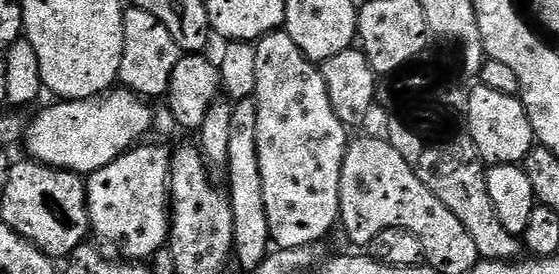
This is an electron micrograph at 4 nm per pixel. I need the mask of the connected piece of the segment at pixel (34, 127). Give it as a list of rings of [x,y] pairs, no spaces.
[[[114,87],[86,101],[62,101],[45,109],[23,133],[23,146],[30,158],[52,169],[66,169],[88,175],[107,167],[119,155],[129,152],[153,128],[153,109],[148,100],[124,87]]]

